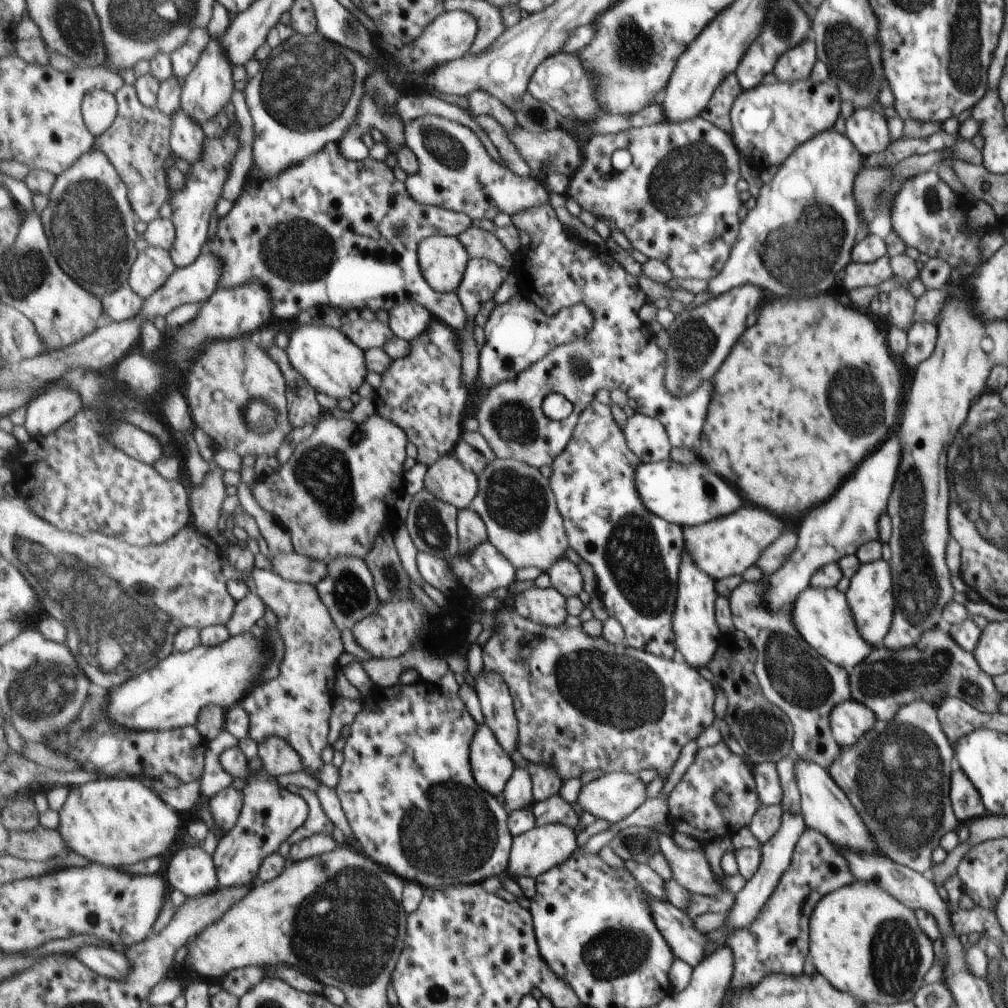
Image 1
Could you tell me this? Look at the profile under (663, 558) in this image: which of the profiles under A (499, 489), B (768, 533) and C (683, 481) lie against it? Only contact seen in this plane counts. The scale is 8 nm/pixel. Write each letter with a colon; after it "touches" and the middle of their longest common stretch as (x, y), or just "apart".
A: touches (559, 511)
B: touches (684, 539)
C: touches (646, 507)

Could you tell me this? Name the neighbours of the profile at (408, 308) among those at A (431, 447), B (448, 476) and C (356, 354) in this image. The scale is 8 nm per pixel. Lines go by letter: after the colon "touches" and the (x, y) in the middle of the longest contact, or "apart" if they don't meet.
A: touches (422, 333)
B: apart
C: apart

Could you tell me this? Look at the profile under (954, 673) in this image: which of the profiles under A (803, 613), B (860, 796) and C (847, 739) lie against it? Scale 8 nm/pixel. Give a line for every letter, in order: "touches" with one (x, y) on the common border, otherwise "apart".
A: touches (861, 661)
B: touches (903, 705)
C: touches (864, 706)

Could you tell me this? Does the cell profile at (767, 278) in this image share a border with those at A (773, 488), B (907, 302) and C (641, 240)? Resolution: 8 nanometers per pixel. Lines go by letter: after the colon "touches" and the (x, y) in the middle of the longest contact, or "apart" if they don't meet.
A: touches (794, 296)
B: apart
C: touches (726, 258)

